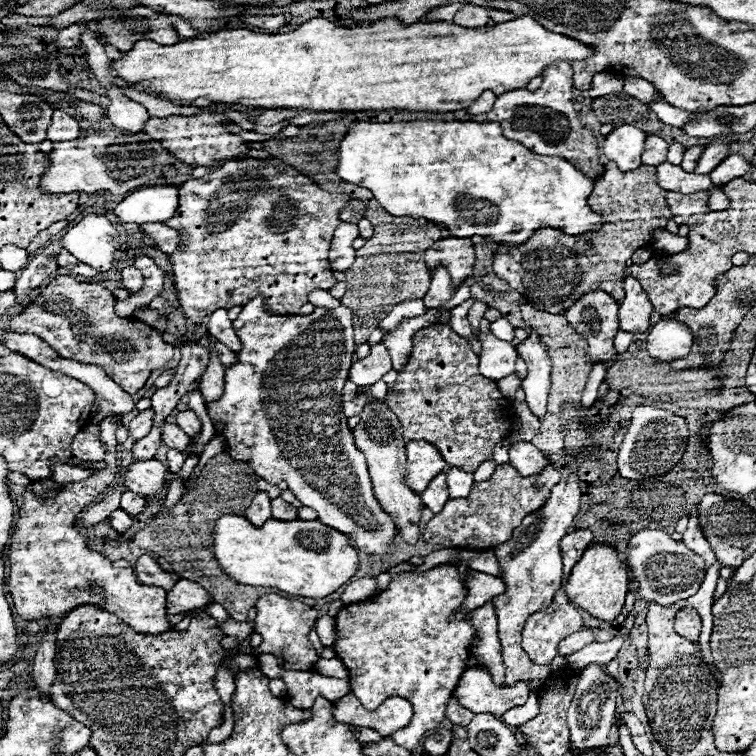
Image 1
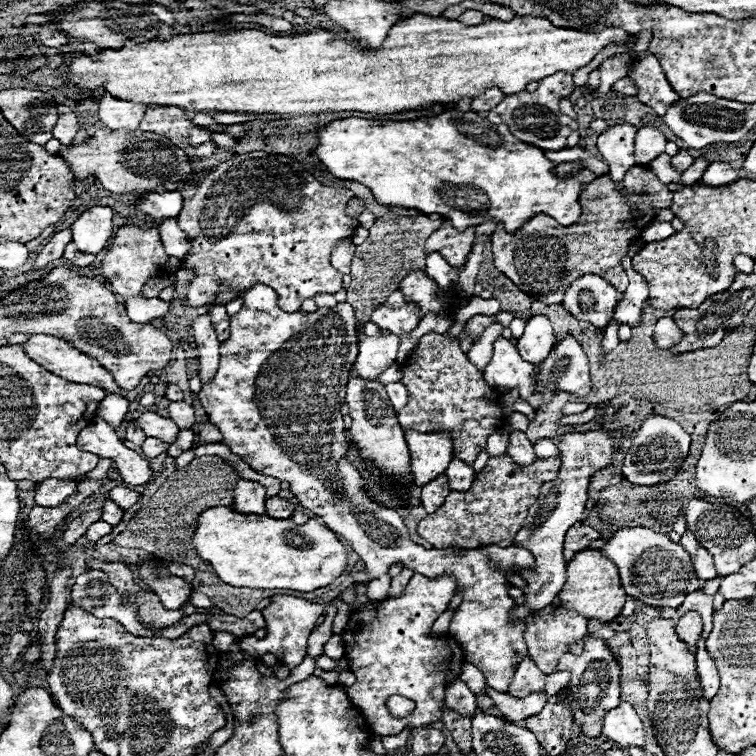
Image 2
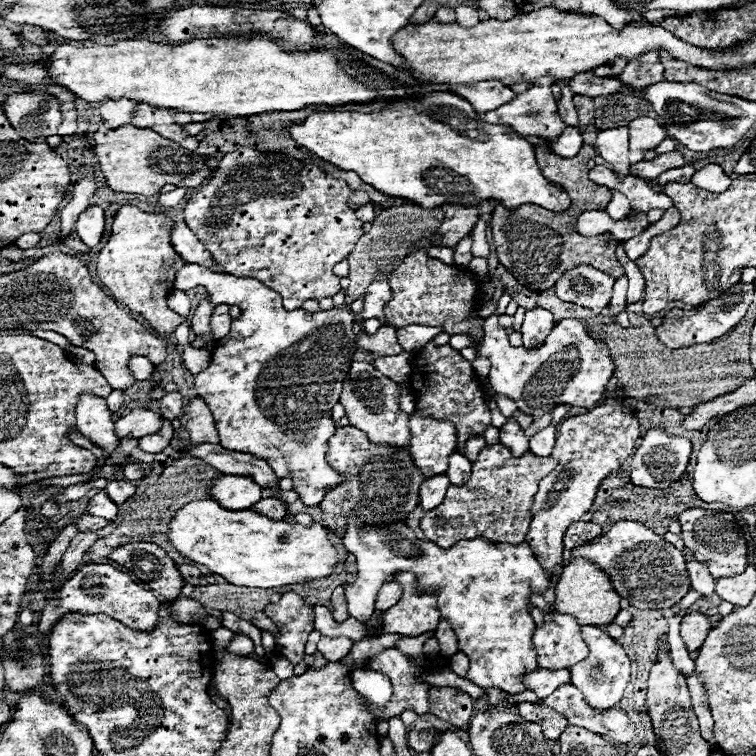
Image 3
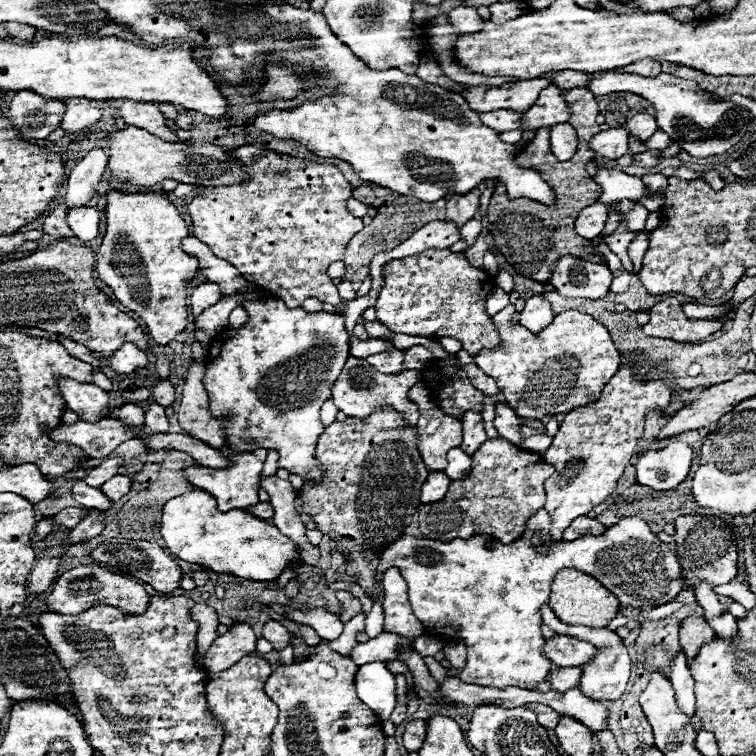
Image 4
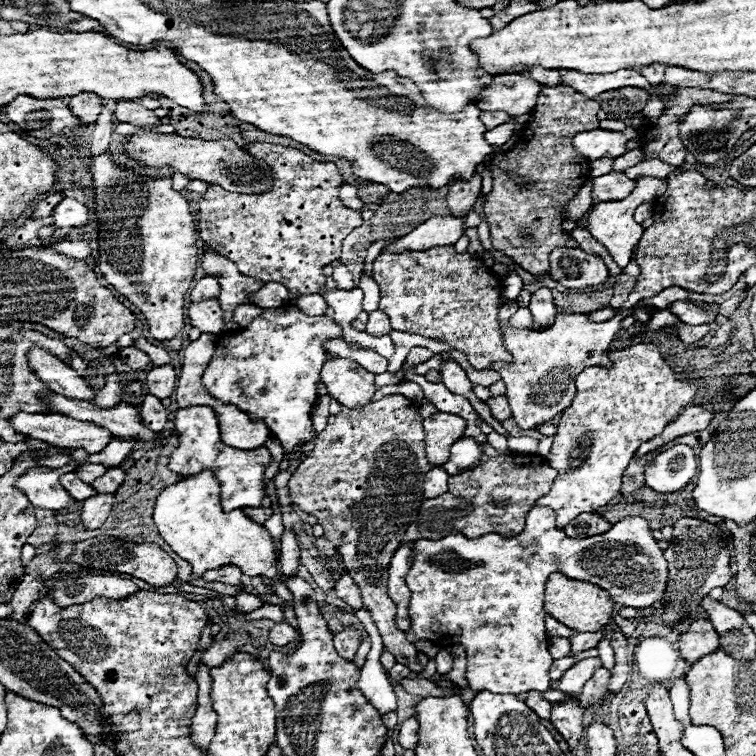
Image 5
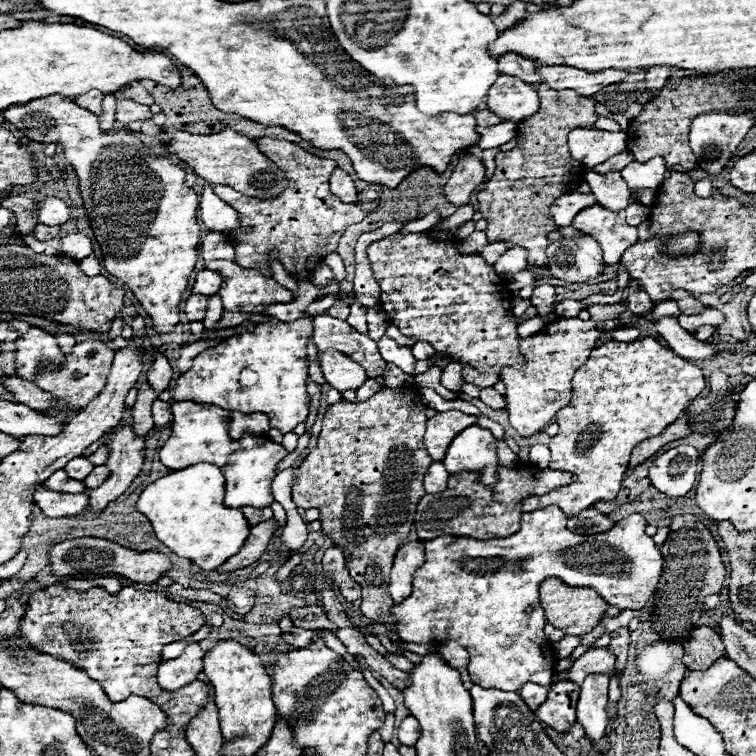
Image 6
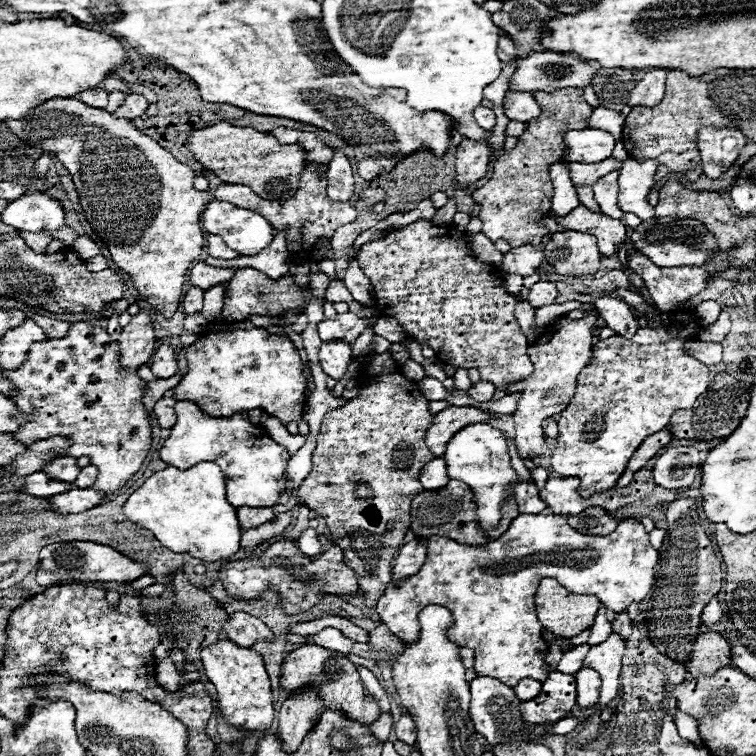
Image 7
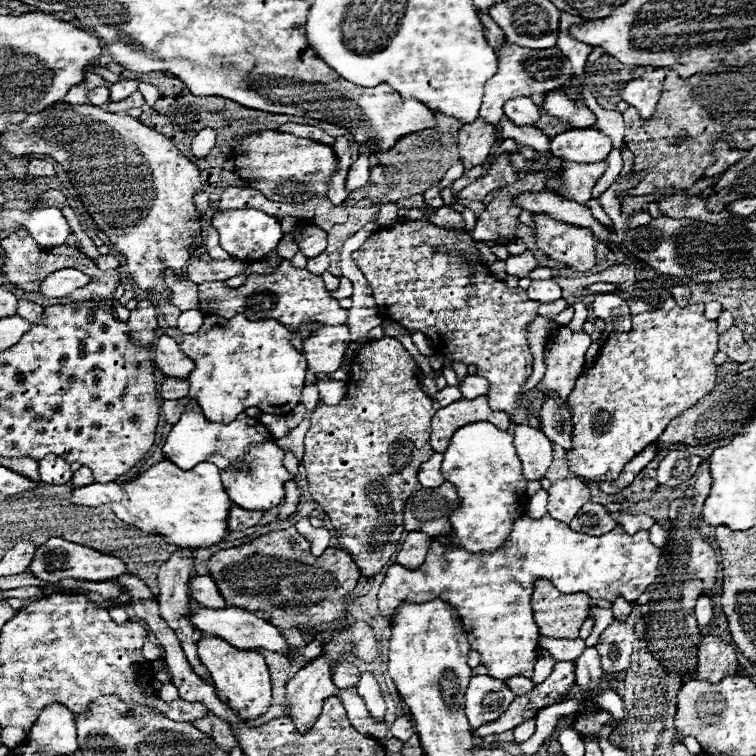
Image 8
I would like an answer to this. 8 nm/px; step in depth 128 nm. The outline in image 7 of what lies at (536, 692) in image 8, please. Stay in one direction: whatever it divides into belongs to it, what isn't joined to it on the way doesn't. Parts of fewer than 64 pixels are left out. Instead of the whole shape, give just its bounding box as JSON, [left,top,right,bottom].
[518,670,576,724]

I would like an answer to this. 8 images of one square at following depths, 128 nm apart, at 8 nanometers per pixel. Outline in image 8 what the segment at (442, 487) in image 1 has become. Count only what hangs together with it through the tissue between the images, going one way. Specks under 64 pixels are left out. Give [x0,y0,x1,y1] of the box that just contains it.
[418,454,446,486]

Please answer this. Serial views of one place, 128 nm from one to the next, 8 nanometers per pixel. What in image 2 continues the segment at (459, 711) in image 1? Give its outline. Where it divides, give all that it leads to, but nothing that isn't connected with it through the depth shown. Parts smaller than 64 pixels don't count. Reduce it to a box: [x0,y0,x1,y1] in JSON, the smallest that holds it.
[446,680,476,714]

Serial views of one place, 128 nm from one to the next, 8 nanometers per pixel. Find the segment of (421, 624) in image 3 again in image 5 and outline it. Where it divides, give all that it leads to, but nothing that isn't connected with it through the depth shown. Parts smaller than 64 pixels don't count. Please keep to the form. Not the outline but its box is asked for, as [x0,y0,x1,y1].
[388,544,412,630]

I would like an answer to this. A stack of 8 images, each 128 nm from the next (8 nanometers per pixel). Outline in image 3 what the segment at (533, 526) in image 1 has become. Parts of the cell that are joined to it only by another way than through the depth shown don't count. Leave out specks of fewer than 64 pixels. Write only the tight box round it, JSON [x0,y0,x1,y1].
[526,390,640,572]

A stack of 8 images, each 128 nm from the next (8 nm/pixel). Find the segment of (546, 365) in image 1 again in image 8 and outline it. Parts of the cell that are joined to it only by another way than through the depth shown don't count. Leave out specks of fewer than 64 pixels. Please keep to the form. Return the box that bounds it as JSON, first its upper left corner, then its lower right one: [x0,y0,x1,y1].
[528,280,562,304]

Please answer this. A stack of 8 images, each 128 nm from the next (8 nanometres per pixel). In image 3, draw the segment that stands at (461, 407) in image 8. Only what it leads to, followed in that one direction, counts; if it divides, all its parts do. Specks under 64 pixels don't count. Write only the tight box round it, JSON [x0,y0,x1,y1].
[410,414,458,478]

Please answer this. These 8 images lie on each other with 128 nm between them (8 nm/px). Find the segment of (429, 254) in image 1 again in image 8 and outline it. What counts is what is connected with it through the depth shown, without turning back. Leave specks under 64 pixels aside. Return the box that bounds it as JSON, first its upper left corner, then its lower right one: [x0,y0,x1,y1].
[458,118,496,170]

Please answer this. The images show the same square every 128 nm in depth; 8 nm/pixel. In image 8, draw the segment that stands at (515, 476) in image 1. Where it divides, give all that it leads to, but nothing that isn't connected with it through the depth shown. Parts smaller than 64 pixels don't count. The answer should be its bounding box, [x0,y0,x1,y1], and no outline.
[404,477,590,536]

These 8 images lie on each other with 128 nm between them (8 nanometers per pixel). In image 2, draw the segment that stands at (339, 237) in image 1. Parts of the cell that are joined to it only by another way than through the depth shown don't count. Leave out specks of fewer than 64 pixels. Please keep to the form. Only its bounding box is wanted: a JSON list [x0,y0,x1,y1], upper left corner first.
[332,242,356,274]

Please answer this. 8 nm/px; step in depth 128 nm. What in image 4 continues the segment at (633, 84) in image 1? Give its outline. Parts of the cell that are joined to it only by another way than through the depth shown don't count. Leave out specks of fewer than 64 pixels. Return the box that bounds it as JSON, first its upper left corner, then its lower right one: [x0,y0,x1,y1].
[546,70,590,90]

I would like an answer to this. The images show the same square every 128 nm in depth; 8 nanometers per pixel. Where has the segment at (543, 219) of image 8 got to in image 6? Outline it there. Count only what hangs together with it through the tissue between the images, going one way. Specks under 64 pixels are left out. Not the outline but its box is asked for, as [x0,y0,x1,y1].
[548,236,604,282]

